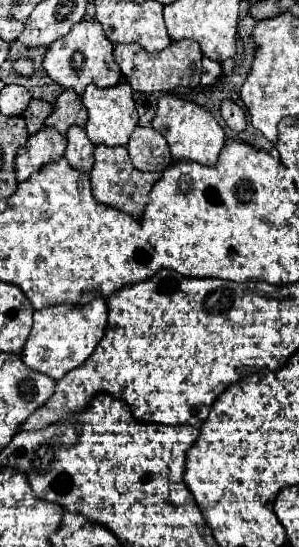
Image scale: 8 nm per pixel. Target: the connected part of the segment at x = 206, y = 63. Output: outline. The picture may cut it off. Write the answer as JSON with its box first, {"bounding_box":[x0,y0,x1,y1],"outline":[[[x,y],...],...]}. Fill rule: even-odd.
{"bounding_box":[201,57,221,87],"outline":[[[203,57],[203,77],[201,77],[201,87],[213,85],[221,77],[221,63]]]}

